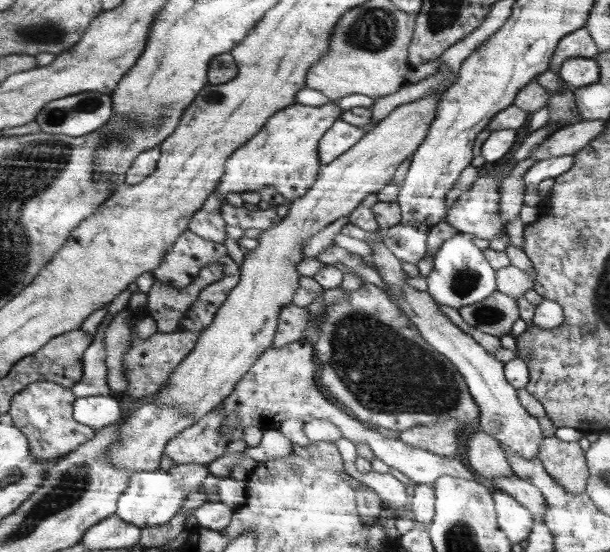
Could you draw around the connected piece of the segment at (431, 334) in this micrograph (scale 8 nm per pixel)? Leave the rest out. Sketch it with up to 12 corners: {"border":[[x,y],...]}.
{"border":[[367,241],[381,287],[453,362],[480,430],[525,459],[544,441],[504,363],[413,288],[383,242]]}

